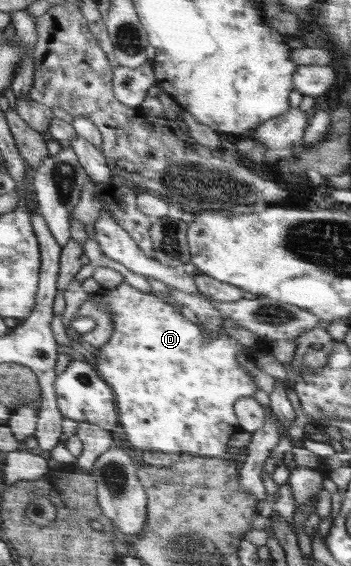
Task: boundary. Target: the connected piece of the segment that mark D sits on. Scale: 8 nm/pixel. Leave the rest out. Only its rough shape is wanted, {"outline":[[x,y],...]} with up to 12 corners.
{"outline":[[125,283],[98,374],[143,454],[224,456],[258,391],[228,333]]}

